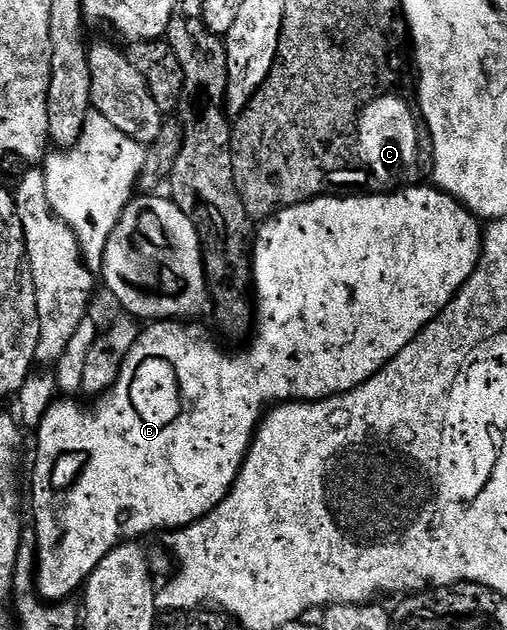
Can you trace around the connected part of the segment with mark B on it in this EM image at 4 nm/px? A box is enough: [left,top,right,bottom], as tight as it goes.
[32,185,484,601]

